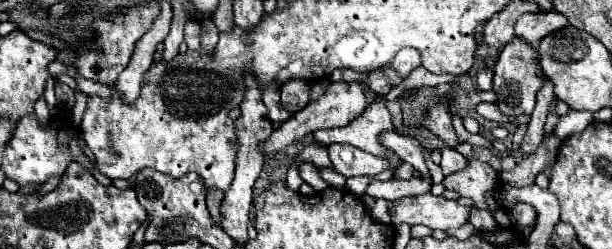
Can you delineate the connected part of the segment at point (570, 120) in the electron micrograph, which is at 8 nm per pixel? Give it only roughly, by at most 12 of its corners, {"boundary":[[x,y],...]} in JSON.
{"boundary":[[570,109],[558,117],[554,135],[564,141],[584,131],[592,113]]}

